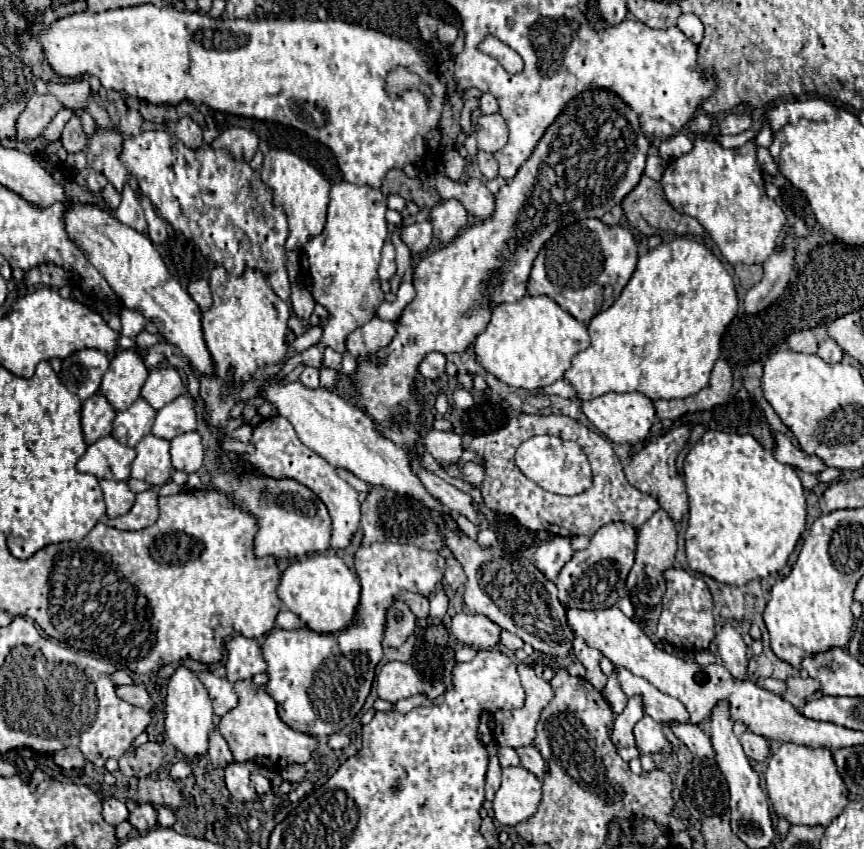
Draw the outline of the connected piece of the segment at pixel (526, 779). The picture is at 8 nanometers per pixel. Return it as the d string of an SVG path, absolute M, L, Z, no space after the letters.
M522 766L502 770L502 786L494 798L494 816L500 824L516 826L530 818L542 798L542 782Z

